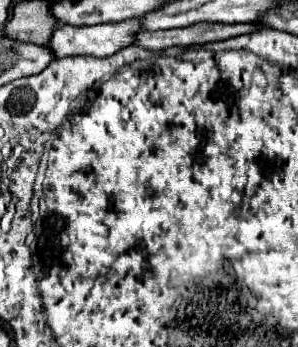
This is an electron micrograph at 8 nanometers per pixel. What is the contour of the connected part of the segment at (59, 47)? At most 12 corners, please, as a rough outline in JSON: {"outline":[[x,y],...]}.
{"outline":[[137,18],[61,26],[51,50],[63,56],[111,56],[145,30]]}

